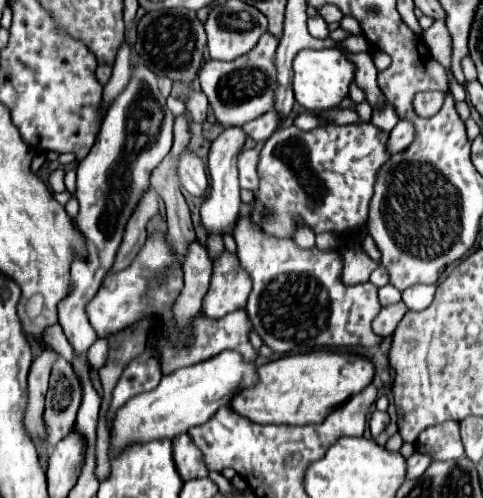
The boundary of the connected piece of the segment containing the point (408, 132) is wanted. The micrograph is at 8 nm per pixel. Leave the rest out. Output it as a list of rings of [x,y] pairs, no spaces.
[[[398,121],[396,127],[390,131],[388,135],[388,143],[386,149],[390,155],[406,149],[414,139],[414,125],[410,121]]]

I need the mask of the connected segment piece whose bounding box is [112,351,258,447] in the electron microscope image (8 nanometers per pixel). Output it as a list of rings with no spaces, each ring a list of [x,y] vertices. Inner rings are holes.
[[[222,351],[220,355],[216,355],[208,361],[176,369],[174,373],[164,375],[156,389],[152,389],[144,395],[136,395],[136,399],[130,399],[124,405],[124,409],[116,411],[116,423],[112,423],[112,443],[116,443],[116,447],[124,447],[124,443],[148,443],[154,439],[174,439],[176,435],[186,433],[190,427],[206,423],[220,407],[228,405],[228,401],[238,391],[254,385],[256,379],[258,379],[256,377],[256,365],[244,363],[236,351]]]

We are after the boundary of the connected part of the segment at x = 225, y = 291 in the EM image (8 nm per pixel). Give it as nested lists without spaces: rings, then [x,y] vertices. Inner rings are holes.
[[[224,251],[220,263],[214,263],[212,283],[202,301],[202,311],[212,319],[220,319],[236,309],[244,309],[250,289],[252,279],[248,279],[248,273],[240,267],[236,253]]]

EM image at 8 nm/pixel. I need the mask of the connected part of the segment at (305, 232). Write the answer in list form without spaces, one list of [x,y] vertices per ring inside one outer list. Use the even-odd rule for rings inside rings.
[[[300,225],[300,227],[296,229],[296,233],[294,233],[294,239],[296,239],[296,243],[298,243],[300,247],[312,247],[312,245],[314,245],[314,239],[316,239],[316,233],[314,233],[314,229],[308,227],[308,225]]]

